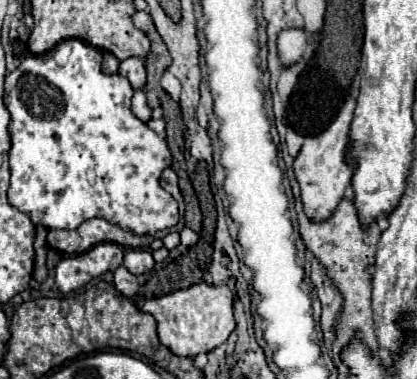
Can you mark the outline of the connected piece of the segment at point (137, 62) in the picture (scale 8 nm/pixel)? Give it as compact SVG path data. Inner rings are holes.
M130 57L122 61L118 73L130 81L132 89L142 89L146 85L146 67L144 61L138 57Z

